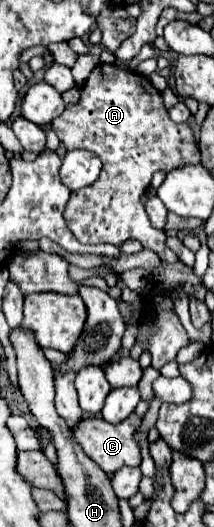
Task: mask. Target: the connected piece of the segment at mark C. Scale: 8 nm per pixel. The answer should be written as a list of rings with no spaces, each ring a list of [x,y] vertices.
[[[130,415],[128,421],[122,421],[118,425],[112,425],[112,423],[106,423],[102,417],[88,417],[88,419],[82,419],[78,423],[78,427],[72,431],[76,441],[82,445],[84,453],[96,461],[96,465],[106,473],[106,475],[112,475],[114,471],[118,471],[120,467],[128,465],[128,467],[138,467],[142,463],[142,455],[140,455],[140,445],[138,441],[134,439],[136,431],[140,429],[142,425],[142,417],[138,415]]]

